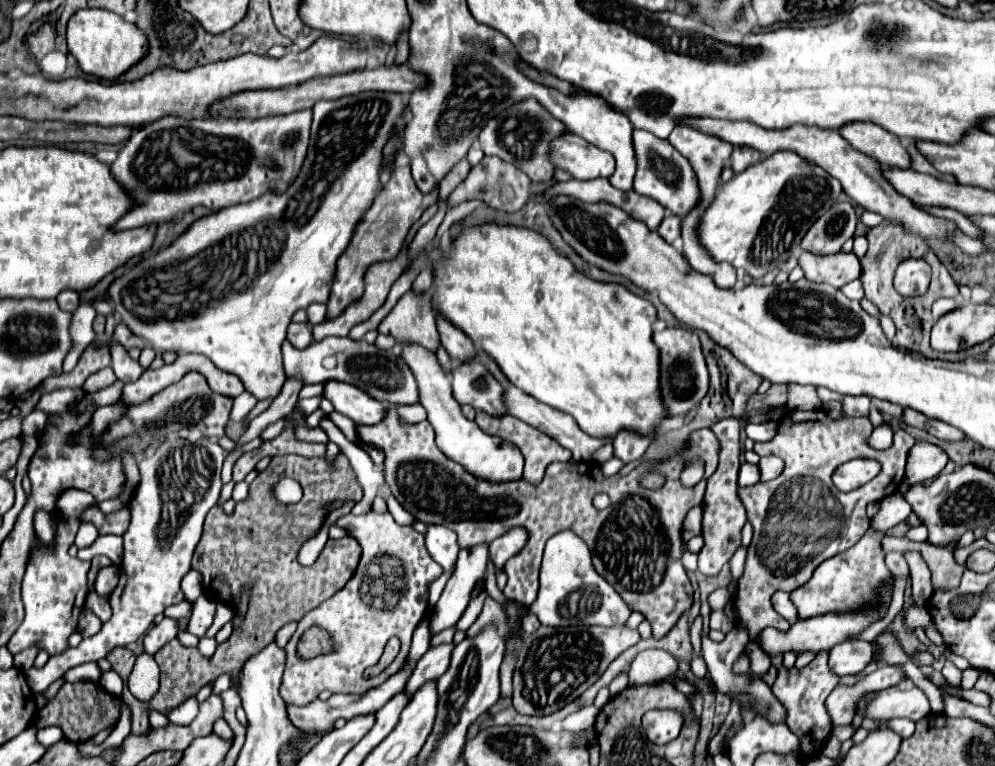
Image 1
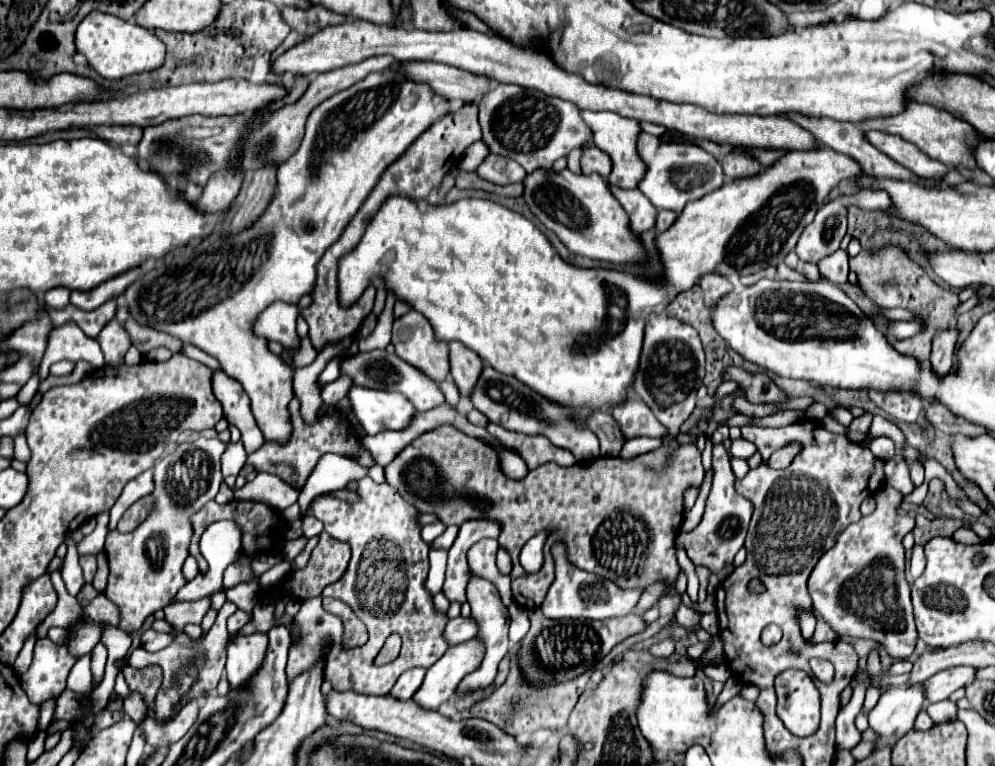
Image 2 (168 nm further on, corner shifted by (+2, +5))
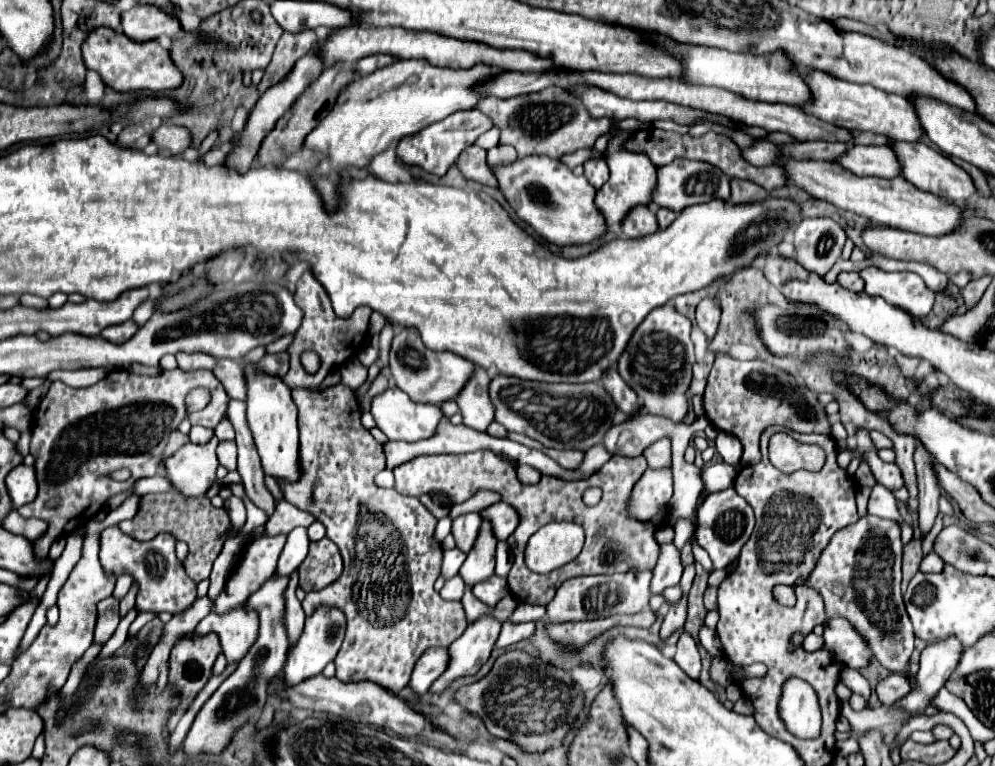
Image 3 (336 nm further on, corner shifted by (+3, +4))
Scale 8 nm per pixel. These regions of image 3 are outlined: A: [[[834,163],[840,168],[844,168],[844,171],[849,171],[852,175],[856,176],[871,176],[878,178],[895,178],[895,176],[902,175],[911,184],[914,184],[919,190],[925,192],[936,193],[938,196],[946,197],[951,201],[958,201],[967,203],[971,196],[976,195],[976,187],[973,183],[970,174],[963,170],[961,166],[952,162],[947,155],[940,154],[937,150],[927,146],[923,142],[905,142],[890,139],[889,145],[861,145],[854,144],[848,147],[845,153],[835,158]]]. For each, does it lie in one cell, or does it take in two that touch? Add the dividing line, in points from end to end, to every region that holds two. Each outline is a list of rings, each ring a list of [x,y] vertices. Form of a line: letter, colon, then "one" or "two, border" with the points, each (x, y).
A: two, border (889, 145), (898, 162), (900, 174)

